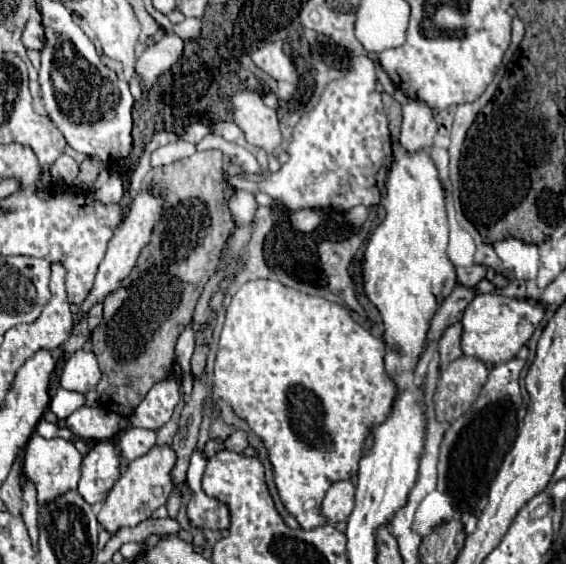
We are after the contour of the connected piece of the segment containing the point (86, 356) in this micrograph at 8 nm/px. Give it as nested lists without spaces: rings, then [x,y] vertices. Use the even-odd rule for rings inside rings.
[[[77,350],[65,364],[63,376],[61,376],[61,388],[71,392],[87,394],[97,386],[101,380],[101,372],[97,368],[97,360],[93,352]]]

